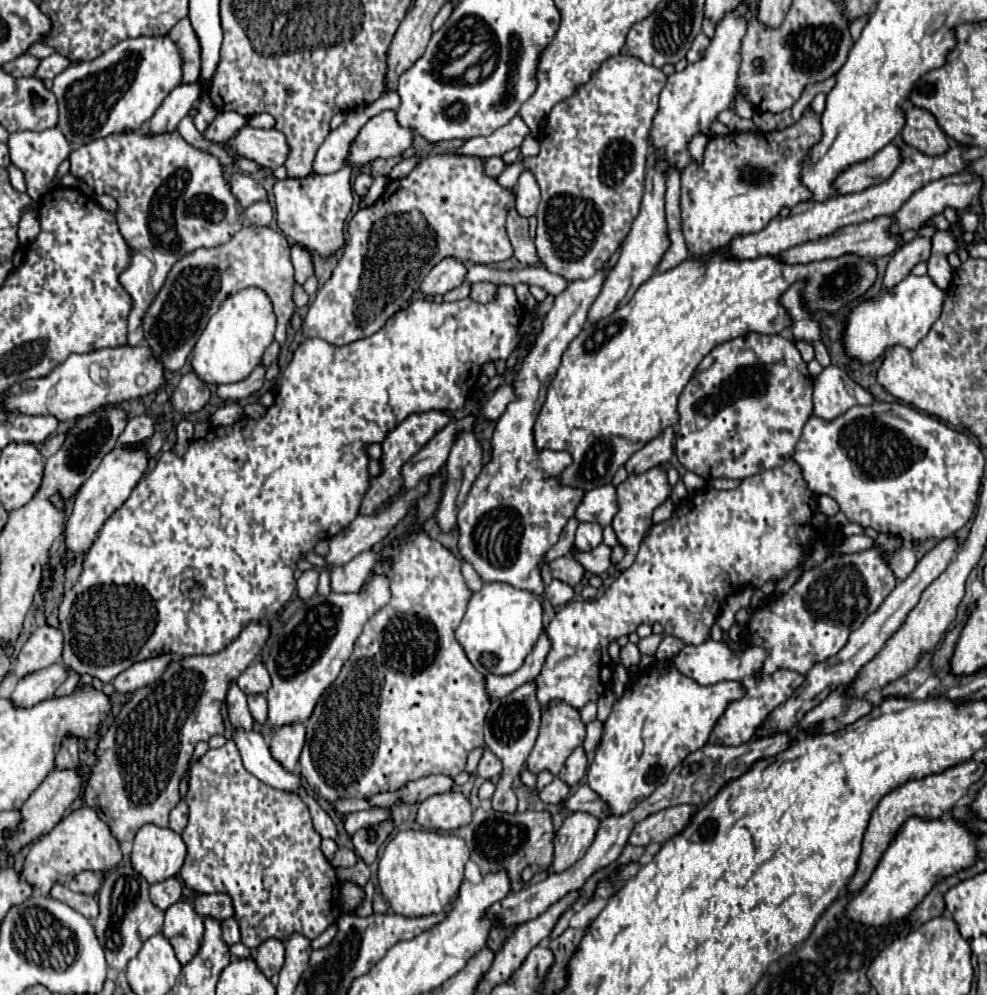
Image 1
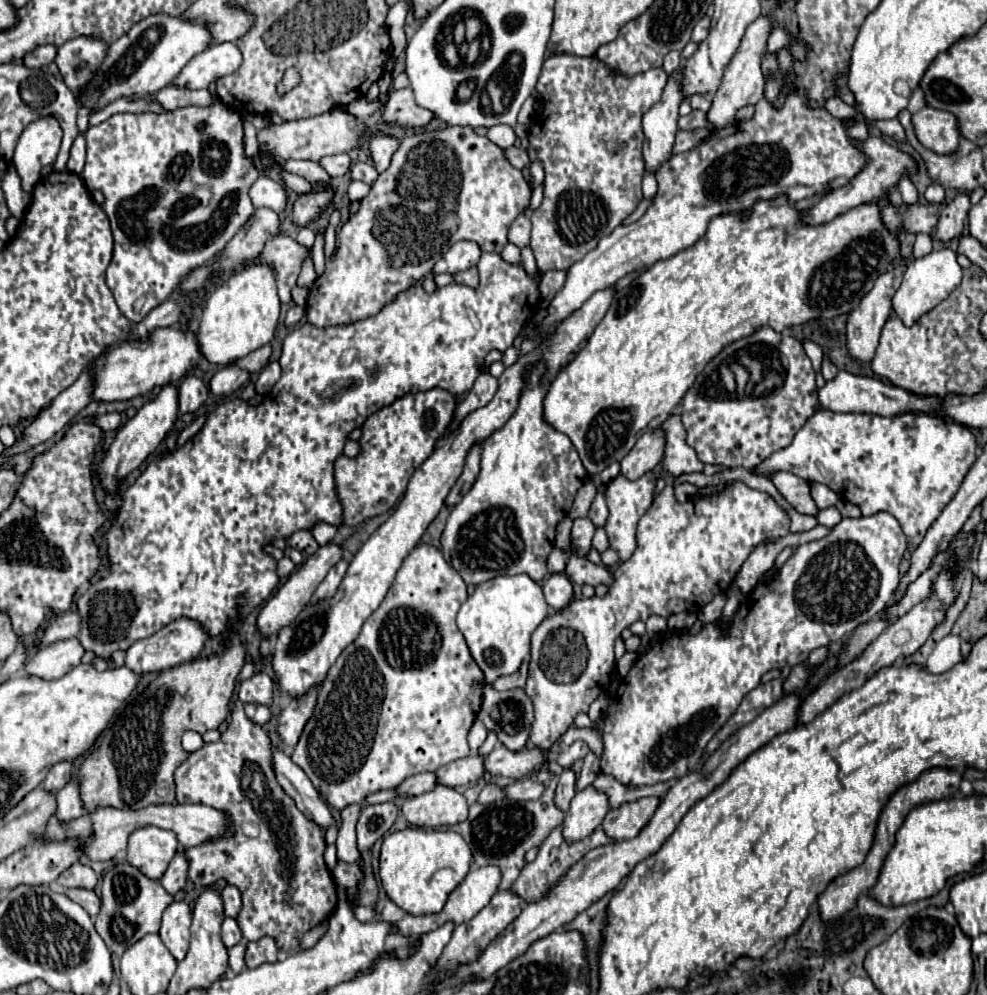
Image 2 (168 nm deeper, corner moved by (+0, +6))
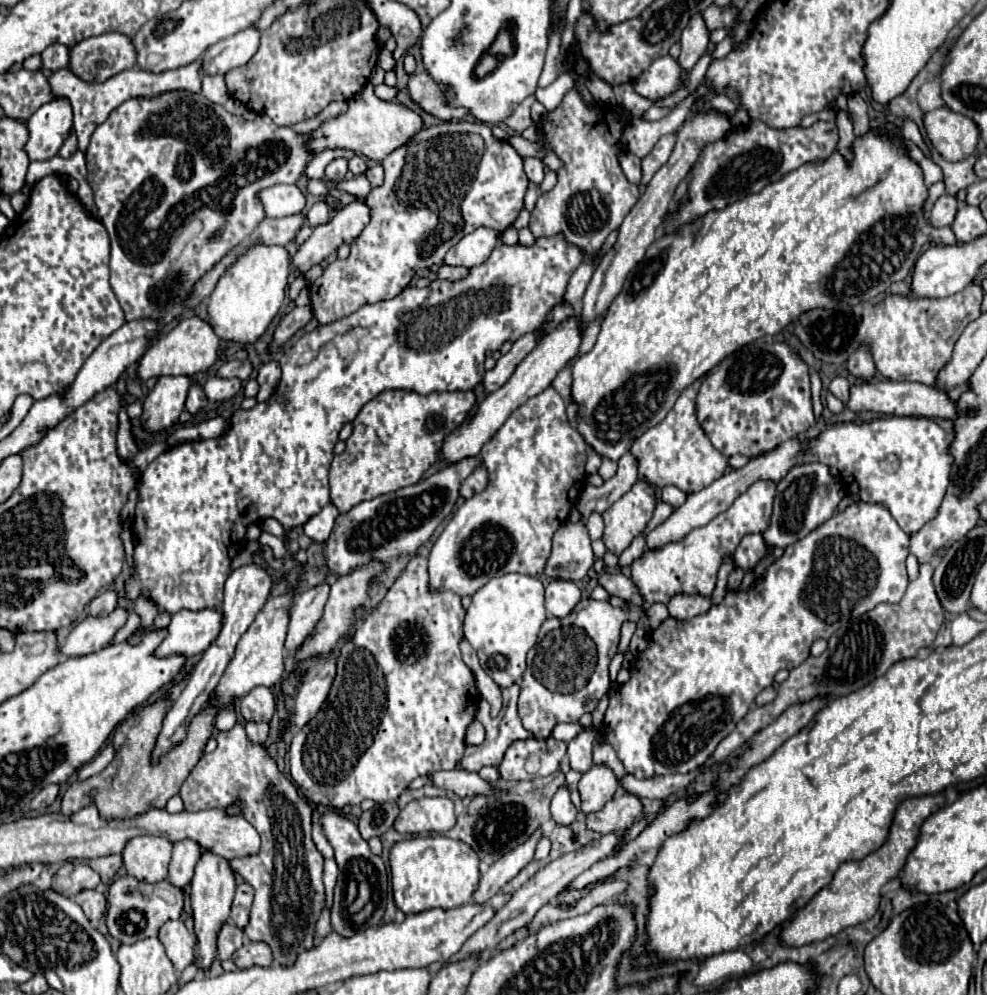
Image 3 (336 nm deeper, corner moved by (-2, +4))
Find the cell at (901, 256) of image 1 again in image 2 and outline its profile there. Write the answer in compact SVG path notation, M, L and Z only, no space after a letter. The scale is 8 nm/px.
M898 260L896 266L892 270L888 270L886 274L882 274L874 288L860 300L858 308L848 316L846 322L846 346L848 346L848 354L858 360L858 362L870 362L874 358L874 352L878 348L878 338L880 338L880 330L884 326L884 322L888 320L890 312L892 312L892 296L894 292L900 288L902 282L902 274L904 274L904 260Z

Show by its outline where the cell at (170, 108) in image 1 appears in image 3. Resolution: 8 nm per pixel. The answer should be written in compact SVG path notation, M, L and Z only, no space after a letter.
M246 28L226 40L216 42L202 54L204 58L204 66L200 68L202 76L226 74L228 70L244 66L256 54L258 44L260 44L260 32L256 28Z

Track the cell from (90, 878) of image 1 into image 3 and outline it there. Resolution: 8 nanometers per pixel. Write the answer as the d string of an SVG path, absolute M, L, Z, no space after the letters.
M66 862L52 880L52 890L72 898L76 896L80 890L86 888L96 888L100 884L100 876L82 862Z

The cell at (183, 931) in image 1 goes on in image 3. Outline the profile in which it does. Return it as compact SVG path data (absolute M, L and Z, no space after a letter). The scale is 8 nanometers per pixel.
M168 920L160 928L160 942L166 948L168 958L172 960L176 972L182 972L194 960L194 934L188 932L182 920Z

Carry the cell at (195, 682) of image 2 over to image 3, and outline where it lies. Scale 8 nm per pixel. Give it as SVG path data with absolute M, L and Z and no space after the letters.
M158 698L158 700L146 702L146 706L136 708L116 728L116 732L112 736L112 746L116 752L112 764L108 764L100 774L88 778L84 782L74 782L66 790L66 794L62 798L62 814L64 816L70 816L76 810L90 804L92 790L96 790L94 800L96 800L96 806L100 810L100 816L104 816L104 818L132 818L136 814L142 814L150 806L164 808L166 802L178 794L182 782L192 772L196 762L202 758L204 746L206 746L208 738L212 736L214 720L216 720L220 710L216 710L216 706L208 706L208 702L206 702L206 706L188 724L188 734L186 734L184 742L176 744L172 750L168 750L168 754L162 754L160 760L154 764L152 750L154 750L156 738L162 730L164 714L170 710L170 706L172 706L172 702L168 698Z

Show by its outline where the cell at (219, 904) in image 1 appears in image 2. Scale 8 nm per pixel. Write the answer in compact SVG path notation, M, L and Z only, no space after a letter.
M226 886L222 890L222 898L224 898L224 912L230 918L236 918L240 908L242 908L242 894L236 886Z

